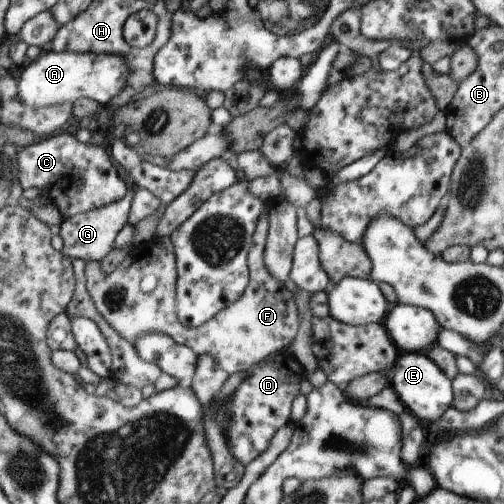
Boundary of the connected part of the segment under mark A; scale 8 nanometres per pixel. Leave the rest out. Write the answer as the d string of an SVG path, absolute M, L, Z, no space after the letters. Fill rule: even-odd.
M51 51L39 56L35 62L17 68L17 71L16 98L31 109L72 104L81 98L105 105L128 85L128 64L116 55L104 53Z

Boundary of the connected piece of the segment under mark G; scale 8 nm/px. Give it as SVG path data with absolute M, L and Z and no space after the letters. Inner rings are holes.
M129 192L120 201L97 208L85 214L77 214L75 217L62 220L60 223L59 236L62 239L62 254L69 259L78 259L87 263L88 261L101 261L101 259L114 248L114 239L119 230L131 221L128 211L133 192Z

